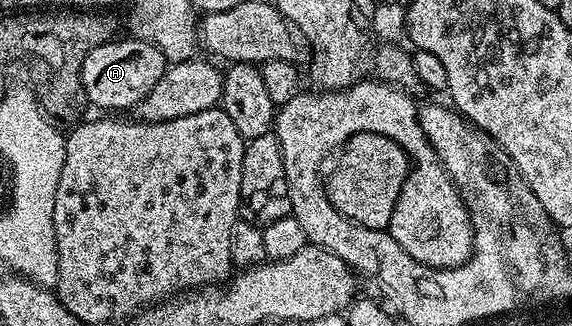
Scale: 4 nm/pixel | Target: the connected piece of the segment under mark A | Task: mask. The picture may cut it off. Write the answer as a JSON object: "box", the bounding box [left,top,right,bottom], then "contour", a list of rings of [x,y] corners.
{"box":[82,37,167,113],"contour":[[[115,37],[109,43],[100,45],[84,57],[82,66],[82,88],[87,104],[91,108],[103,107],[106,113],[128,112],[138,106],[148,93],[152,92],[167,69],[166,54],[146,39]]]}

